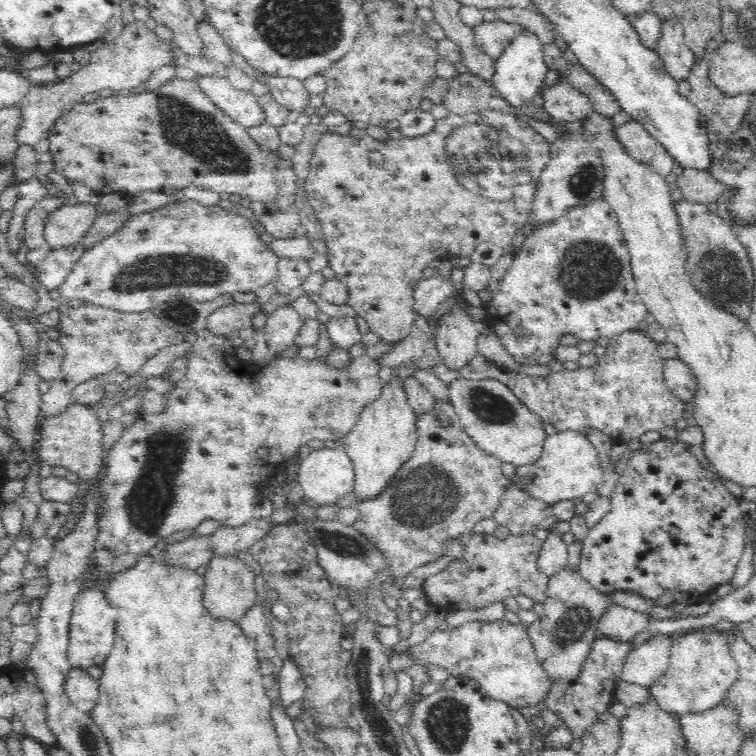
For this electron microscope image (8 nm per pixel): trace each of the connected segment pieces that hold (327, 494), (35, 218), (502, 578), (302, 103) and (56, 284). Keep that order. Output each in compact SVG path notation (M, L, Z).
M343 447L311 449L311 453L300 460L297 481L302 486L303 494L317 502L318 505L333 505L346 494L353 492L354 467L352 459Z
M62 193L59 196L47 196L32 207L32 210L26 215L23 234L23 242L29 250L38 249L45 242L46 217L66 204L68 204L68 197Z
M533 532L510 534L500 538L496 534L467 535L467 554L465 560L452 562L447 569L430 576L423 583L428 604L439 606L443 614L457 610L478 610L504 598L516 598L524 594L535 603L546 600L549 577L540 571L539 556L543 540Z
M259 73L256 80L267 84L271 96L289 111L296 110L299 114L310 105L310 94L307 92L303 81L298 81L292 77L265 76L264 73Z
M81 242L51 249L36 266L39 282L50 291L53 289L58 290L76 266L76 262L80 260L80 256L84 251L85 248Z

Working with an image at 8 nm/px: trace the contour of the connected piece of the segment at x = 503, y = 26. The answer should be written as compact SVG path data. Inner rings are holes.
M500 19L493 21L482 21L473 27L474 45L476 49L495 61L504 52L505 46L512 42L514 35L522 30L522 25L509 23Z

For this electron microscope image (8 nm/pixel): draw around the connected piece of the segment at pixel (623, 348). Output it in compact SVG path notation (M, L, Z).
M640 330L628 331L610 338L606 352L592 368L578 367L575 370L550 372L549 377L533 377L491 363L482 355L476 356L468 368L460 372L460 377L468 380L496 379L511 387L512 392L543 422L553 425L558 431L572 430L586 434L589 429L596 429L607 435L612 441L628 443L632 439L645 436L646 432L660 431L674 427L686 412L686 402L680 400L664 382L665 360L660 357L657 343L652 342Z

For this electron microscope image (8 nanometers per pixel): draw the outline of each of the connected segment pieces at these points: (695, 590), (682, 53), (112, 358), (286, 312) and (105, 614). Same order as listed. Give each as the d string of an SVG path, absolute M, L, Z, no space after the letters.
M662 438L657 442L649 445L644 444L639 449L630 453L627 460L627 467L619 476L615 484L615 489L611 494L611 509L600 522L589 528L586 538L582 541L581 558L580 558L580 575L588 581L596 590L611 594L613 590L629 590L640 594L642 598L656 602L659 606L668 606L668 604L698 604L705 599L706 594L715 589L716 586L724 582L730 582L734 577L740 557L744 552L746 536L746 515L740 509L742 499L736 499L726 487L720 482L719 477L710 468L704 468L700 461L688 450L688 446L678 442L678 440Z
M674 19L663 22L660 38L655 46L657 56L664 63L664 70L672 80L686 81L696 55L684 42L684 29Z
M91 303L78 308L64 306L56 328L62 333L59 342L66 349L66 356L61 372L51 381L49 390L41 396L43 403L39 422L44 418L44 414L60 414L73 402L74 389L82 382L112 372L134 376L161 348L179 345L188 339L184 334L164 324L152 311L121 313Z
M283 305L276 310L271 309L266 325L260 333L268 344L270 357L276 358L289 346L294 345L302 326L303 318L298 315L293 306Z
M96 585L86 586L75 598L69 630L68 662L72 668L89 669L100 667L112 650L116 630L116 616L108 604L104 590Z

